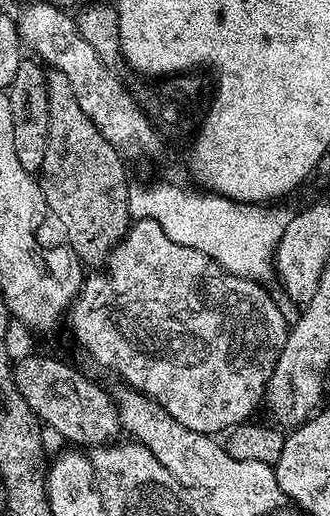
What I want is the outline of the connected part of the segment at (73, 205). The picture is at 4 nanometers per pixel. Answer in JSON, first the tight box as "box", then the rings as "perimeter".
{"box":[41,70,133,265],"perimeter":[[[52,70],[46,72],[46,77],[49,141],[41,172],[43,196],[49,209],[61,217],[61,225],[65,225],[65,233],[80,261],[103,265],[133,222],[129,213],[129,178],[123,168],[125,160],[101,137],[97,125],[85,117],[69,77]]]}

